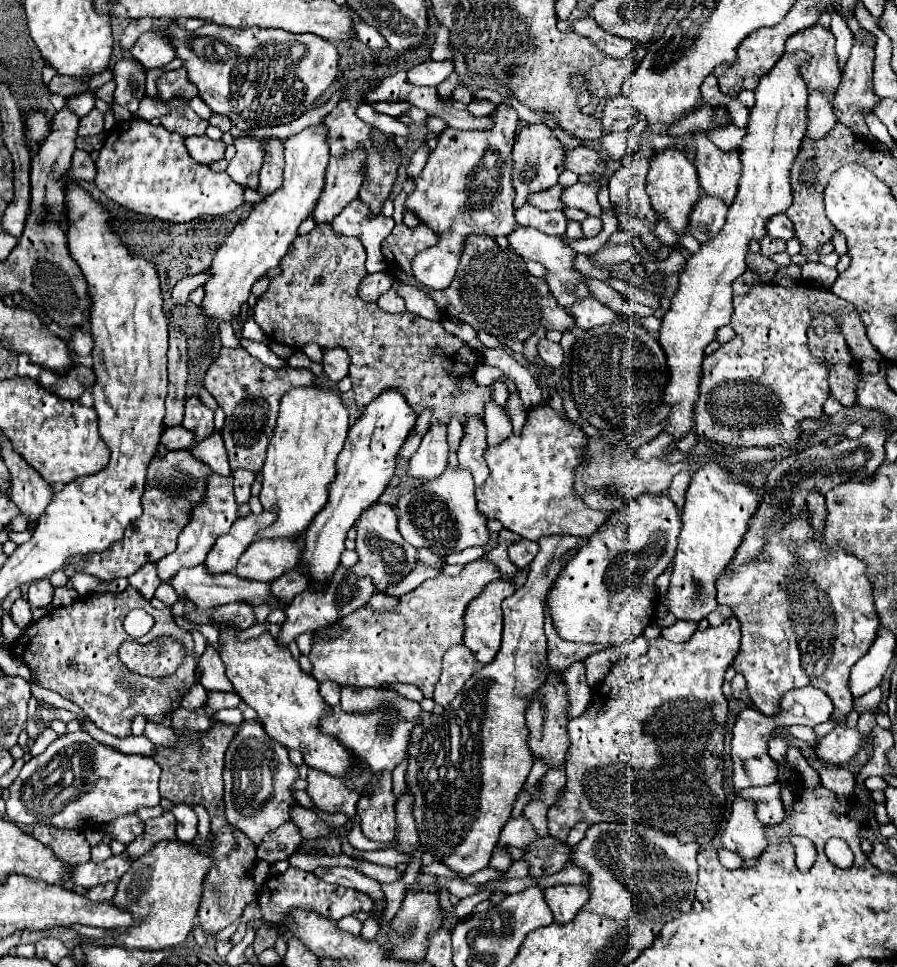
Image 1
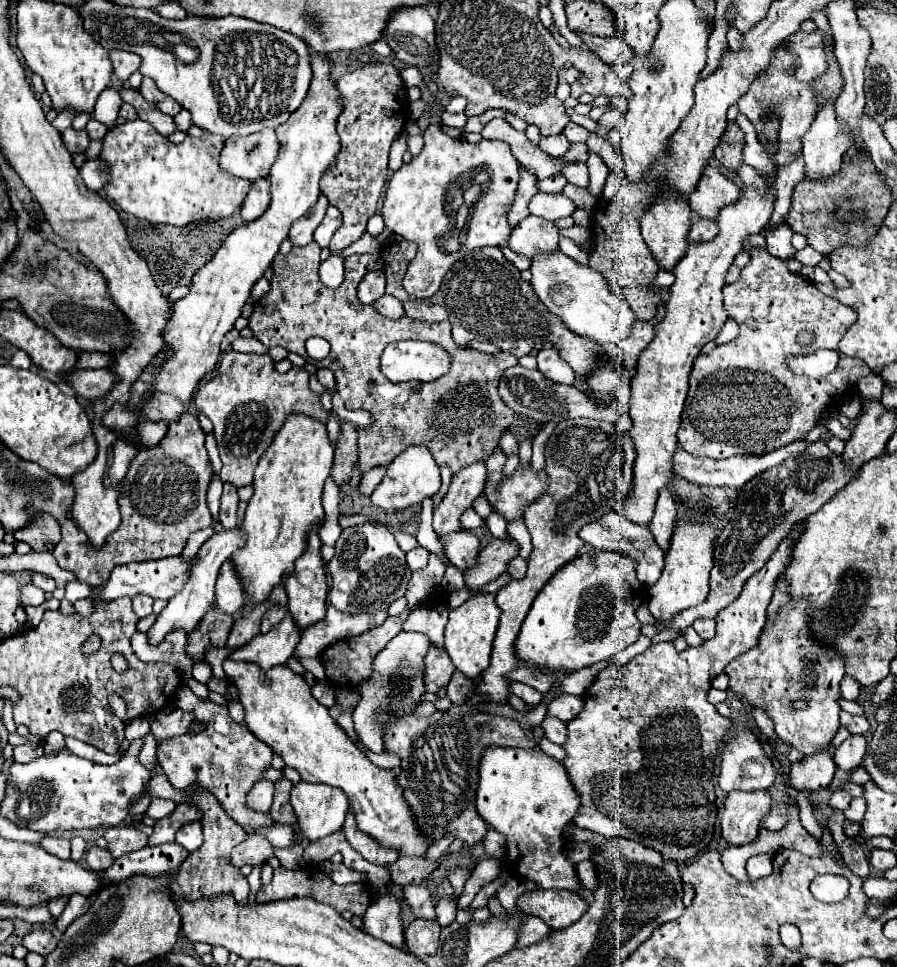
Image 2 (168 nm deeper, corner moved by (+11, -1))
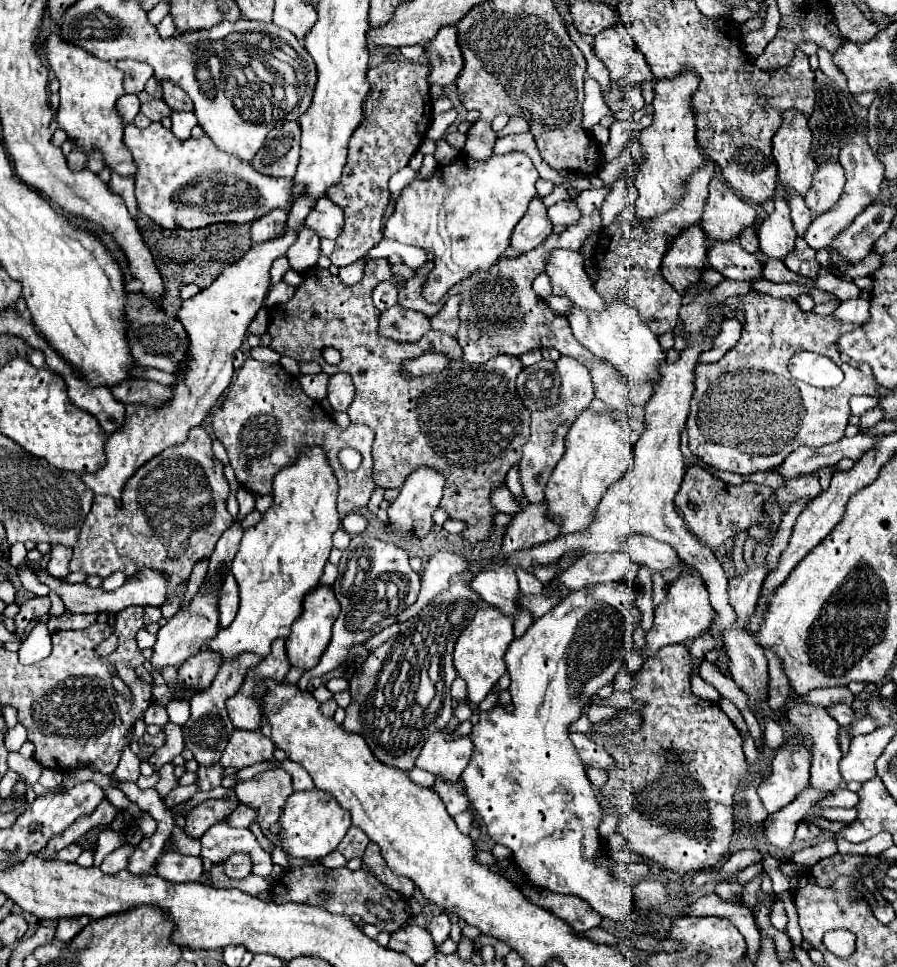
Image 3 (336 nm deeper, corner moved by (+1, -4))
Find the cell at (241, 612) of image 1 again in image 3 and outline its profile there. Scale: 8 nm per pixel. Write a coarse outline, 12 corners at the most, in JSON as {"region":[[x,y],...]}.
{"region":[[202,647],[178,669],[178,687],[206,689],[222,655]]}

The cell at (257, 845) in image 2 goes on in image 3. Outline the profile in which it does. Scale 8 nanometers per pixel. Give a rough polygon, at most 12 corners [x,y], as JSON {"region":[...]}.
{"region":[[232,853],[224,863],[224,873],[244,879],[252,873],[248,853]]}

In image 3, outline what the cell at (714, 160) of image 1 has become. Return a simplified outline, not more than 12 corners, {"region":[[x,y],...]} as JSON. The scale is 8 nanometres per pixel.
{"region":[[724,179],[710,181],[700,227],[730,241],[756,211]]}

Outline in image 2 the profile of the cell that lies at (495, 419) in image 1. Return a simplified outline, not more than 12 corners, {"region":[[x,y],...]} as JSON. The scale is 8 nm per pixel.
{"region":[[498,450],[488,458],[486,470],[500,472],[506,464],[506,456]]}

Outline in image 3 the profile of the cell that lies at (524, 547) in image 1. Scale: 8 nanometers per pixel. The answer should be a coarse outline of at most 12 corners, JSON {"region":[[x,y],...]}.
{"region":[[516,567],[520,591],[538,595],[542,583],[522,567]]}

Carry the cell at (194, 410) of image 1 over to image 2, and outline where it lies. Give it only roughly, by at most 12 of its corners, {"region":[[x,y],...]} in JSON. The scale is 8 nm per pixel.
{"region":[[190,412],[120,482],[120,526],[92,550],[74,520],[60,568],[104,586],[178,556],[212,524],[212,466]]}

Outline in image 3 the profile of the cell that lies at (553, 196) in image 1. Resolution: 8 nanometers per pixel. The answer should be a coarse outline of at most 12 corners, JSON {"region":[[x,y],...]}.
{"region":[[570,199],[548,207],[554,225],[568,225],[580,217]]}

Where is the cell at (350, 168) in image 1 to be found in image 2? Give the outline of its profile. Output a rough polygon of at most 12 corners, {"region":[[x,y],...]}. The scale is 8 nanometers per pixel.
{"region":[[320,196],[314,208],[292,224],[288,238],[308,246],[314,228],[326,214],[328,200]]}

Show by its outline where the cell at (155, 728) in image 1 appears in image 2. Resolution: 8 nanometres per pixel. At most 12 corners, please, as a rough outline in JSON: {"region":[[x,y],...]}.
{"region":[[186,684],[176,706],[206,722],[158,744],[176,789],[210,790],[248,834],[272,824],[244,806],[272,748]]}

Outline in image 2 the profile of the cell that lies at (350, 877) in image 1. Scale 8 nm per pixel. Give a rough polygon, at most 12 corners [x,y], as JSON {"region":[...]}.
{"region":[[386,892],[372,902],[364,930],[408,950],[402,900]]}

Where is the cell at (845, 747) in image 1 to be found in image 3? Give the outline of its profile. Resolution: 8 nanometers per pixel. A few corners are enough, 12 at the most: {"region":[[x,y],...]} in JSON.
{"region":[[808,785],[788,807],[768,815],[764,835],[786,849],[798,821],[826,791]]}

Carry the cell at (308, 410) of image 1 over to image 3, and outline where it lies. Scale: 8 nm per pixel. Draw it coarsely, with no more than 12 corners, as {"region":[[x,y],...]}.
{"region":[[320,445],[272,479],[244,529],[240,609],[206,647],[268,655],[340,529]]}

